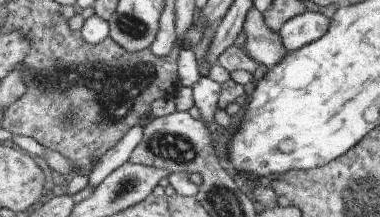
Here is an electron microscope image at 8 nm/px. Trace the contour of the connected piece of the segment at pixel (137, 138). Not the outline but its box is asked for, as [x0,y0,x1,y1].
[88,124,142,189]

